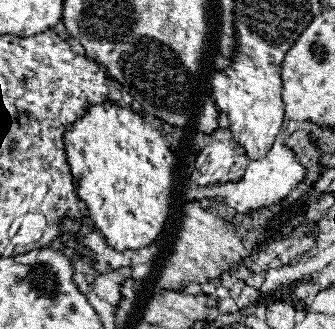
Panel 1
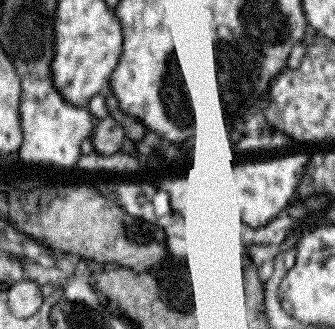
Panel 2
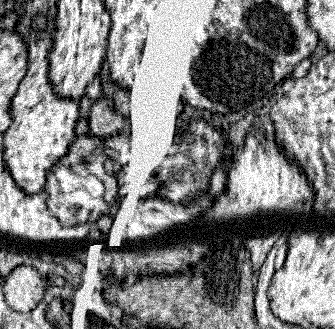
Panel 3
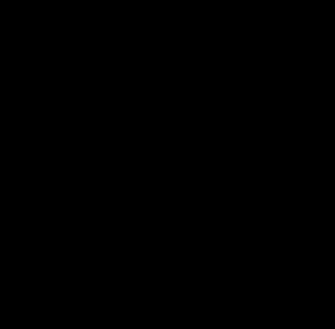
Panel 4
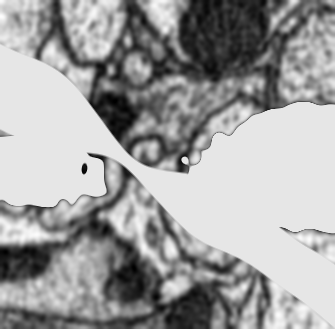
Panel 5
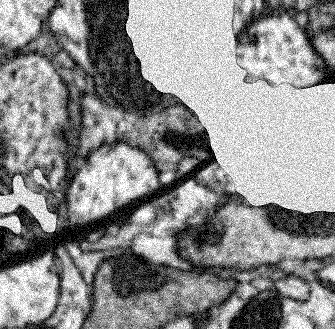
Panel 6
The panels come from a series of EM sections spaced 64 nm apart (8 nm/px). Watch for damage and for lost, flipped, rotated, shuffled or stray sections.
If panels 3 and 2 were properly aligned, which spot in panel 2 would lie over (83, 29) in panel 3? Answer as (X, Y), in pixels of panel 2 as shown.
(83, 44)

